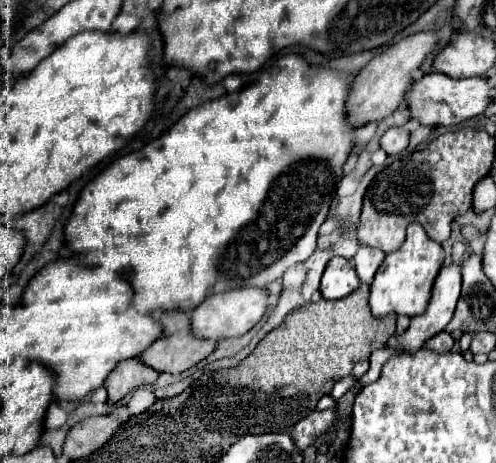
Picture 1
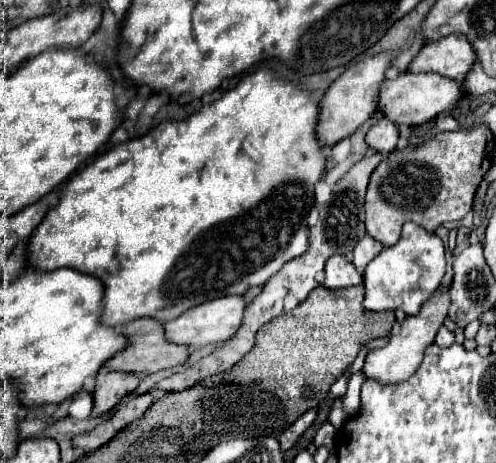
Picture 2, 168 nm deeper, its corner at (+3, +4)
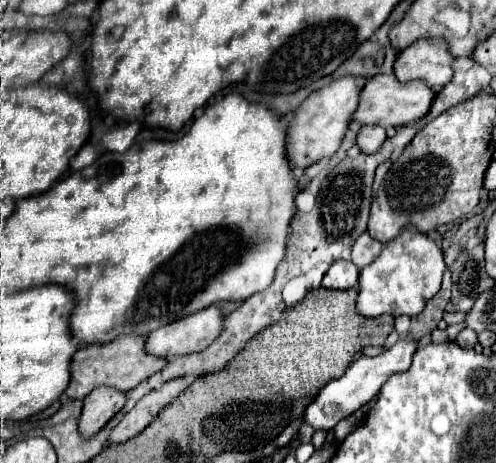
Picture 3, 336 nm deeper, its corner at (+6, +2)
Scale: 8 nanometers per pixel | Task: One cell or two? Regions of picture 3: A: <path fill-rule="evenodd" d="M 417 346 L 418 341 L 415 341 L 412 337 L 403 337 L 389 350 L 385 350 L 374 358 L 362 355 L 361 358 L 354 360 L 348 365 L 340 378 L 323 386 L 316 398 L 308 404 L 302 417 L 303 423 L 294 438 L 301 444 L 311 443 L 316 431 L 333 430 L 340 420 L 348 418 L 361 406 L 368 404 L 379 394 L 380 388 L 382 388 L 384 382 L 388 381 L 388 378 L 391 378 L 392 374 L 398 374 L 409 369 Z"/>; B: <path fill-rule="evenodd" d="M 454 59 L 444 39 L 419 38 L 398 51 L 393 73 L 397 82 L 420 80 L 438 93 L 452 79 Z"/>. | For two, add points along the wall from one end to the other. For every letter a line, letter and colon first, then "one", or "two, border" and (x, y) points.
A: one
B: one

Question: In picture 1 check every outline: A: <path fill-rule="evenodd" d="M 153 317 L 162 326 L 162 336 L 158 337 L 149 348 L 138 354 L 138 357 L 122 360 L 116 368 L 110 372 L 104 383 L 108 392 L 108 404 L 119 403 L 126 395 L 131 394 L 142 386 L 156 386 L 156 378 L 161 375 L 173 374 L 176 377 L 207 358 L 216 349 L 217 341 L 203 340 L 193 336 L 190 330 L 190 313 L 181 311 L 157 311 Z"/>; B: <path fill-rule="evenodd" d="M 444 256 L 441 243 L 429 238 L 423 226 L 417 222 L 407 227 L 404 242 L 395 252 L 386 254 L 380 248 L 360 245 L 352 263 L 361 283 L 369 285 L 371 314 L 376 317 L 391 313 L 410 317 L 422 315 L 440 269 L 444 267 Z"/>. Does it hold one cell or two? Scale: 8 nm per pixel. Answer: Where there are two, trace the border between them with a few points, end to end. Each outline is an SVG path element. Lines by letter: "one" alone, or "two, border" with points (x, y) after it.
A: two, border (136, 357), (155, 369), (160, 375)
B: two, border (386, 254), (375, 271), (373, 279), (368, 284)

